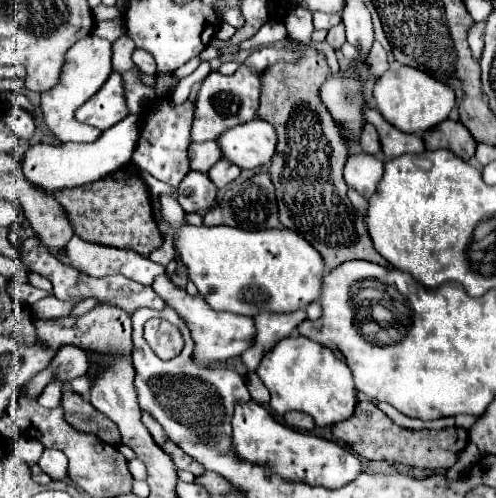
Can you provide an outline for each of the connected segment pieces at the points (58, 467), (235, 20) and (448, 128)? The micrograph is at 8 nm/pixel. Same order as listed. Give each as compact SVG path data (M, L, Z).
M44 449L38 465L42 467L42 471L46 475L50 475L52 479L60 479L60 481L68 481L66 477L66 455L62 451L56 451L56 449Z
M228 9L228 11L224 13L224 21L230 23L232 27L236 27L236 29L244 27L244 17L242 17L240 9Z
M446 119L438 127L426 131L424 143L426 143L426 149L430 149L430 151L450 149L454 155L462 157L464 161L468 161L476 149L476 141L472 139L470 131L466 127L462 127L460 121L450 121L450 119Z

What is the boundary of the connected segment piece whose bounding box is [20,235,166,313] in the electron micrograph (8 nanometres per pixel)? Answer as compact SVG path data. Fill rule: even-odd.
M34 235L34 237L28 237L22 247L20 247L20 263L24 265L24 269L28 271L36 271L40 275L44 275L46 279L50 279L50 283L54 285L52 293L60 299L60 301L84 301L84 299L96 299L98 303L110 303L114 307L122 307L124 311L128 313L134 313L136 309L142 309L142 307L150 307L150 309L156 309L160 311L162 307L166 307L166 303L156 295L156 291L152 287L146 287L142 283L134 283L132 279L126 279L124 275L114 275L114 277L102 277L102 279L96 279L96 277L90 277L90 275L84 275L80 271L74 271L72 267L64 265L60 259L56 259L42 243L40 239Z

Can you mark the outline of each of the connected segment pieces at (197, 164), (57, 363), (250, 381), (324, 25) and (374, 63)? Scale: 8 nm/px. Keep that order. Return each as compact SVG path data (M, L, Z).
M210 141L210 143L192 143L188 155L190 155L190 169L206 173L216 161L220 161L222 151L216 145L216 141Z
M64 345L56 351L52 363L50 363L50 369L58 375L58 379L62 383L68 383L70 379L86 373L90 367L88 363L88 353L80 347L74 347L74 345Z
M250 373L250 375L246 377L246 385L248 385L250 395L252 395L252 399L254 399L254 401L264 403L264 405L270 401L268 389L266 389L266 385L264 385L264 383L258 379L258 375L256 375L256 373Z
M314 13L314 29L330 29L340 23L340 15L336 13Z
M374 41L370 55L368 55L368 59L366 59L366 65L368 65L368 69L370 69L370 73L372 73L374 77L380 77L380 75L388 69L386 51L384 51L384 47L382 47L378 41Z

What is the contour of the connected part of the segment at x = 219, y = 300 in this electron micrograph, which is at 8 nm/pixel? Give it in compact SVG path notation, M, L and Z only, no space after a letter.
M160 221L160 227L164 233L168 233L174 239L180 259L188 267L190 279L196 283L198 291L206 297L210 307L214 307L216 311L230 311L248 317L260 311L294 313L306 309L312 301L320 299L326 265L322 263L322 255L318 255L318 251L314 251L314 247L310 247L310 243L302 239L302 235L294 235L294 231L286 231L286 229L246 231L238 227L184 225L178 233L172 233L172 229L164 221Z

